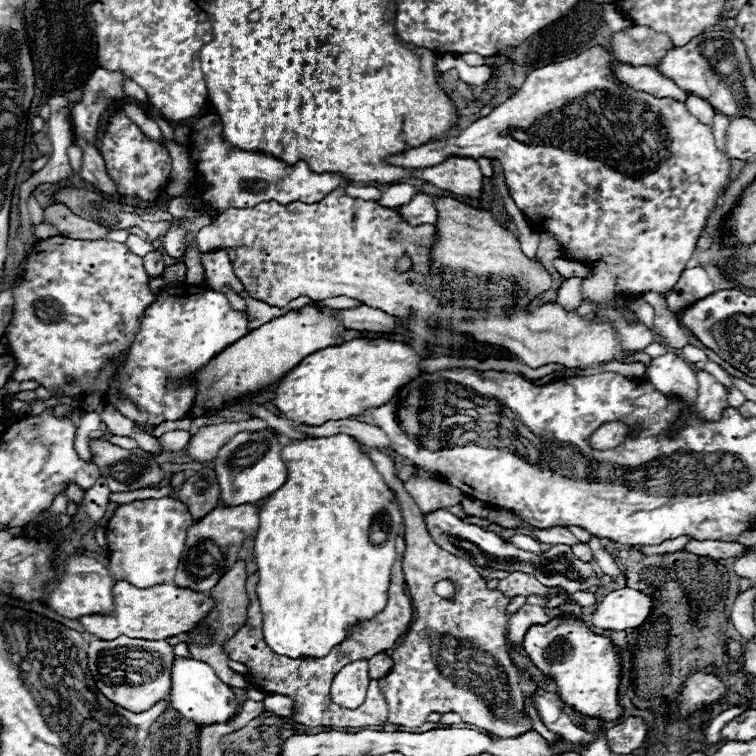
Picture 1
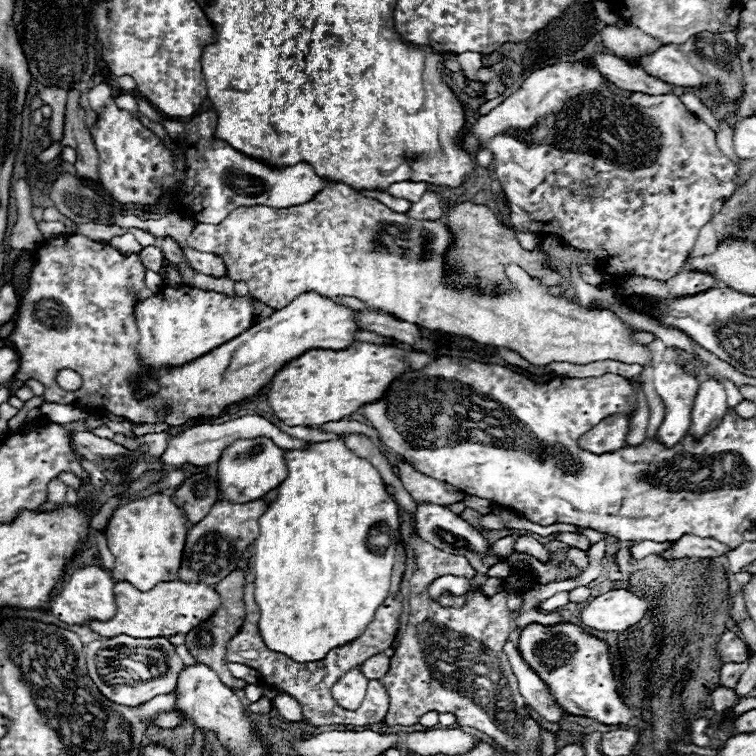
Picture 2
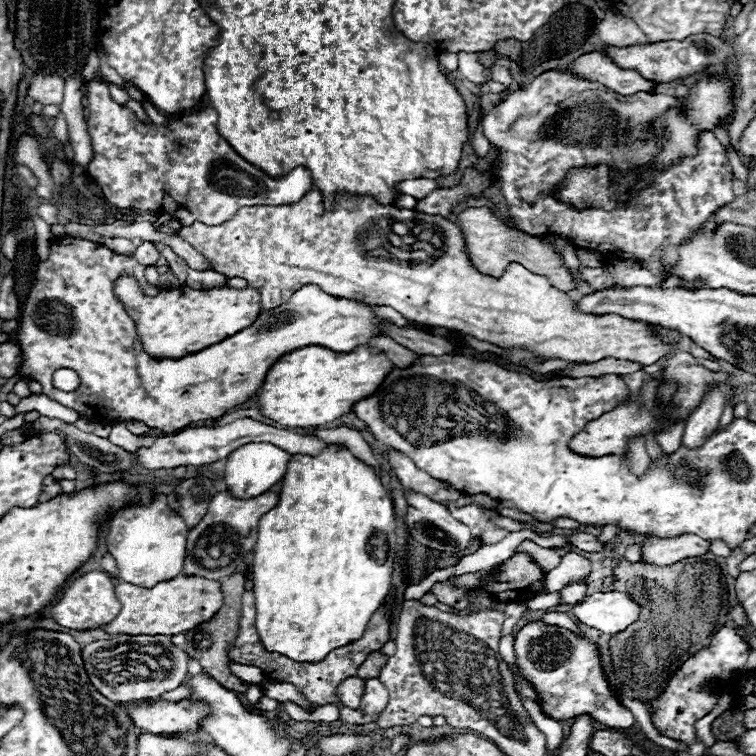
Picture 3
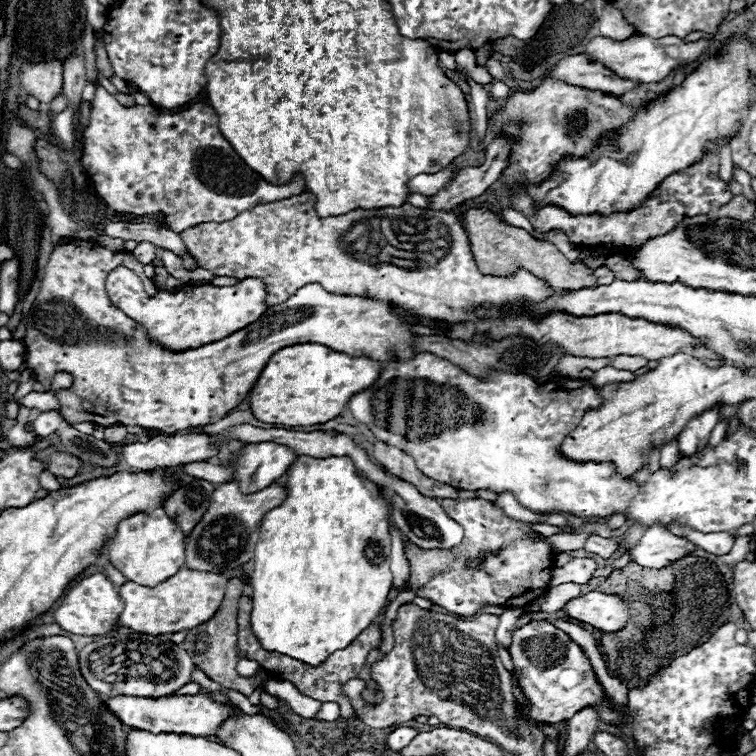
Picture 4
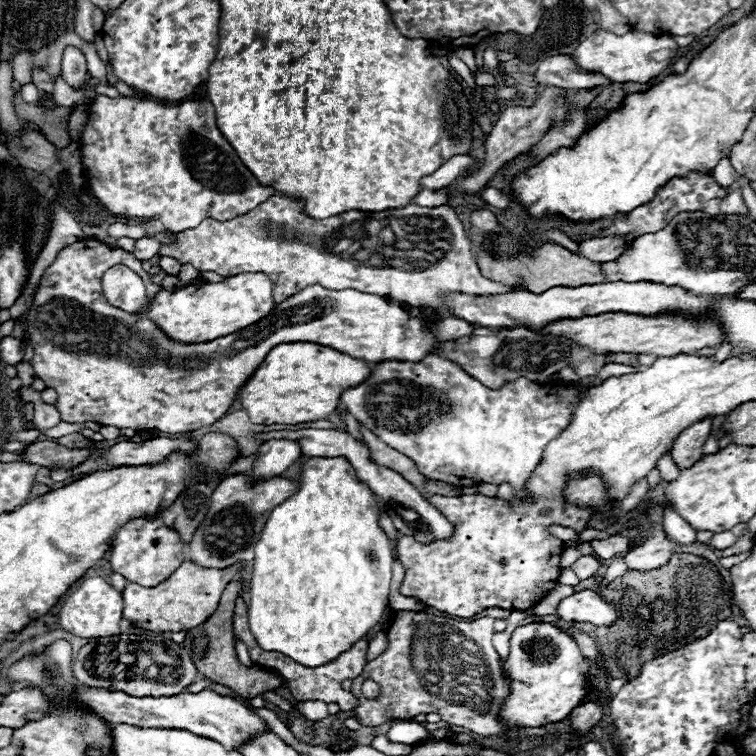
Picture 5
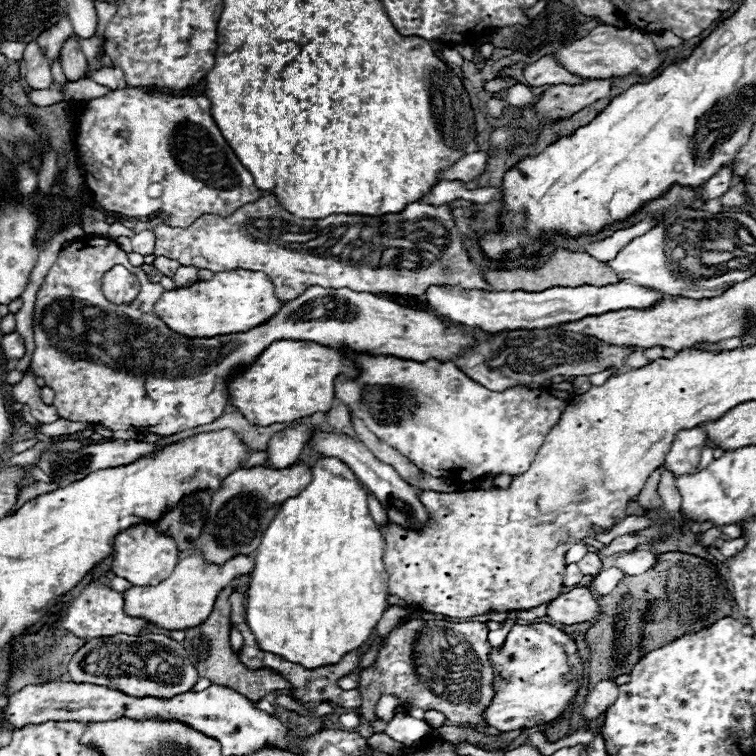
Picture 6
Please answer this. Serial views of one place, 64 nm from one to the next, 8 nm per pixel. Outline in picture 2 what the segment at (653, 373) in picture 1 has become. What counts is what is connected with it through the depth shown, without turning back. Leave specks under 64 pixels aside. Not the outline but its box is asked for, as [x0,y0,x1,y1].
[654,360,698,446]

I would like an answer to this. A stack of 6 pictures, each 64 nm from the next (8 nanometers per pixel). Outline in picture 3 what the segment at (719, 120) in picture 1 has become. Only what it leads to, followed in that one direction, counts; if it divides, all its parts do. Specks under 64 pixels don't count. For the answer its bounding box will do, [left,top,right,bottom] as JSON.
[726,146,748,182]

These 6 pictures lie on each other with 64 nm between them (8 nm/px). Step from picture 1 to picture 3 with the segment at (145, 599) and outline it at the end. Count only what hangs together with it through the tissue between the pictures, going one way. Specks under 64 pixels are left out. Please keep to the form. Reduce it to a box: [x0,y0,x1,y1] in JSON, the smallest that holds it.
[102,574,222,636]

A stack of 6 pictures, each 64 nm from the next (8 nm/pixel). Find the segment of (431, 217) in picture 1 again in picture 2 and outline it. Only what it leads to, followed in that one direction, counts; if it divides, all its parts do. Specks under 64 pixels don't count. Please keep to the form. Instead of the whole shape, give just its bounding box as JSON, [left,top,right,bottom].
[408,192,444,220]

